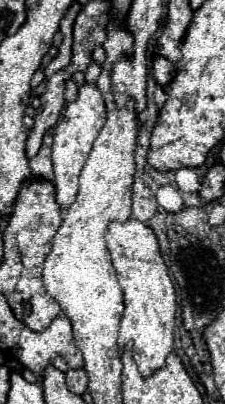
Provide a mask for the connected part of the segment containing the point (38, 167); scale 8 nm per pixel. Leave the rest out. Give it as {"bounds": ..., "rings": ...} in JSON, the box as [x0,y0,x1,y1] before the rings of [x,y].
{"bounds":[30,133,54,181],"rings":[[[52,133],[44,135],[44,143],[42,149],[30,159],[30,169],[34,177],[42,177],[46,181],[54,181],[54,173],[52,173],[52,159],[50,159],[50,151],[52,149]]]}

